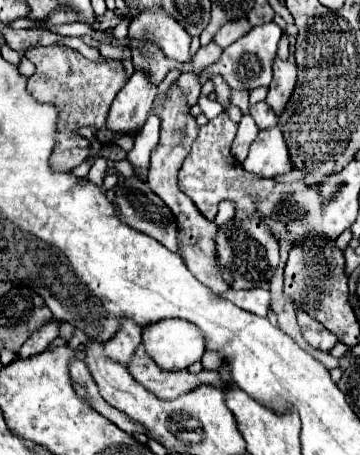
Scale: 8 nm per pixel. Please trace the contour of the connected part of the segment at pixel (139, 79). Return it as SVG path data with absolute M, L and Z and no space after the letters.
M136 69L126 87L116 95L116 101L108 113L108 129L112 131L132 131L140 129L146 121L148 109L156 97L158 89L148 79L148 73Z

